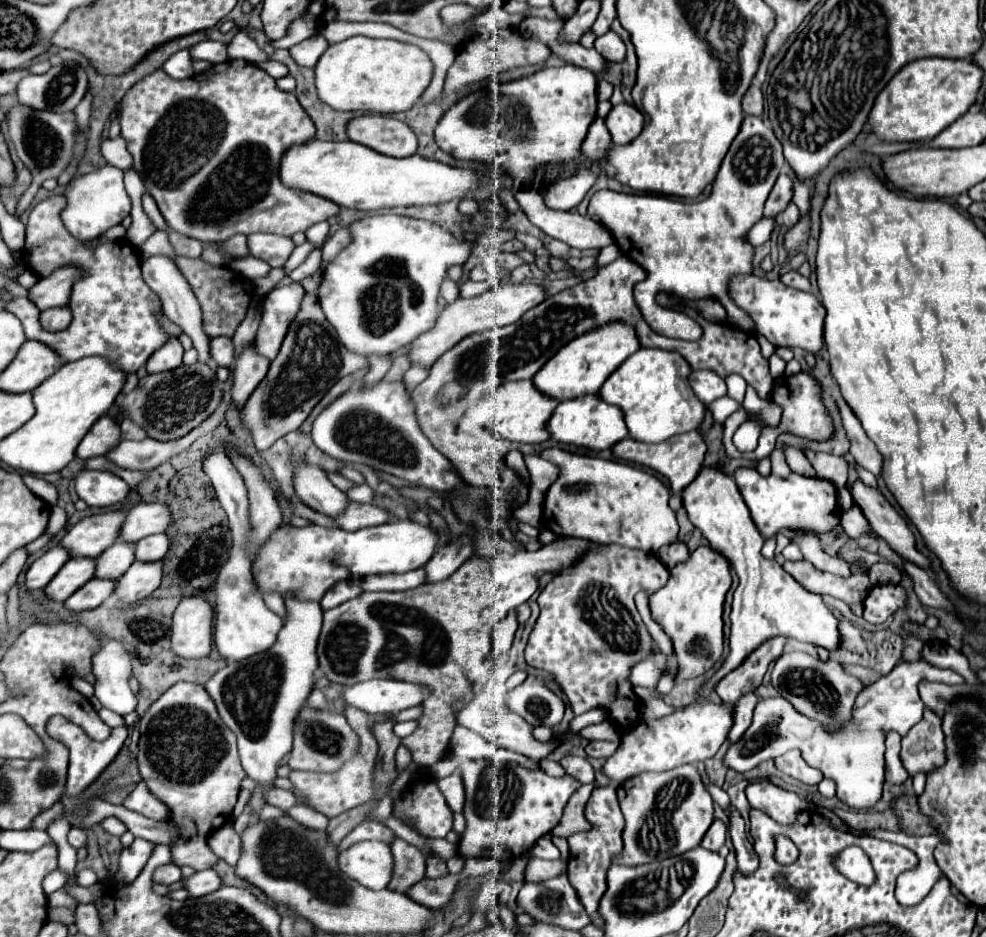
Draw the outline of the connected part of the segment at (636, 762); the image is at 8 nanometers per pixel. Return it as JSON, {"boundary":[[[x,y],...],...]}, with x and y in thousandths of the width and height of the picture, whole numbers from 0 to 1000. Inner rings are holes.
{"boundary":[[[709,749],[668,768],[650,768],[646,775],[642,775],[642,779],[638,779],[638,783],[630,785],[630,794],[614,813],[612,824],[630,837],[650,824],[672,824],[691,815],[713,813],[727,805],[729,796],[737,790],[741,775],[743,753],[733,749]]]}

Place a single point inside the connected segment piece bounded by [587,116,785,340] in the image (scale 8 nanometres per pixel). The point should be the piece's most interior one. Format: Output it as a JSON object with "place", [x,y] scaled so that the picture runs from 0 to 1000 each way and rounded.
{"place":[663,248]}

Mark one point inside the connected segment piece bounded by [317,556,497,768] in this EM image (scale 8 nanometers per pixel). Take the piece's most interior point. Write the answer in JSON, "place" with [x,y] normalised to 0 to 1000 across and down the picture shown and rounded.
{"place":[369,681]}

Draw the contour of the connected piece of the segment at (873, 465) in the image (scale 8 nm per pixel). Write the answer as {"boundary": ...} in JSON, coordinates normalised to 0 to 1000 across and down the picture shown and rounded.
{"boundary":[[[855,425],[847,427],[851,442],[853,442],[853,450],[855,457],[859,461],[859,467],[863,472],[861,485],[867,489],[867,493],[871,493],[875,499],[879,499],[881,504],[885,504],[887,508],[894,506],[894,487],[889,485],[885,472],[881,470],[881,465],[877,463],[871,446],[865,442],[865,438],[855,429]]]}

